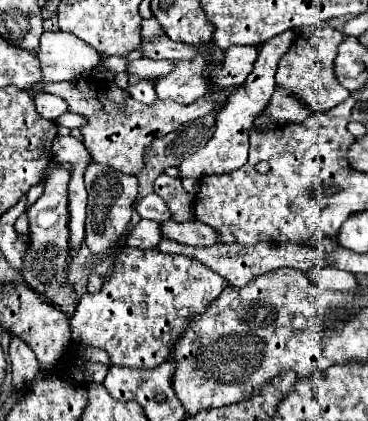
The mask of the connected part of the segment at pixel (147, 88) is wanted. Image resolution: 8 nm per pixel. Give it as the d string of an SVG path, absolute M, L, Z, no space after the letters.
M139 81L139 83L133 83L127 87L127 91L131 93L133 99L137 99L139 103L145 103L145 105L153 105L157 101L157 95L155 95L155 89L153 89L153 83L149 81Z

